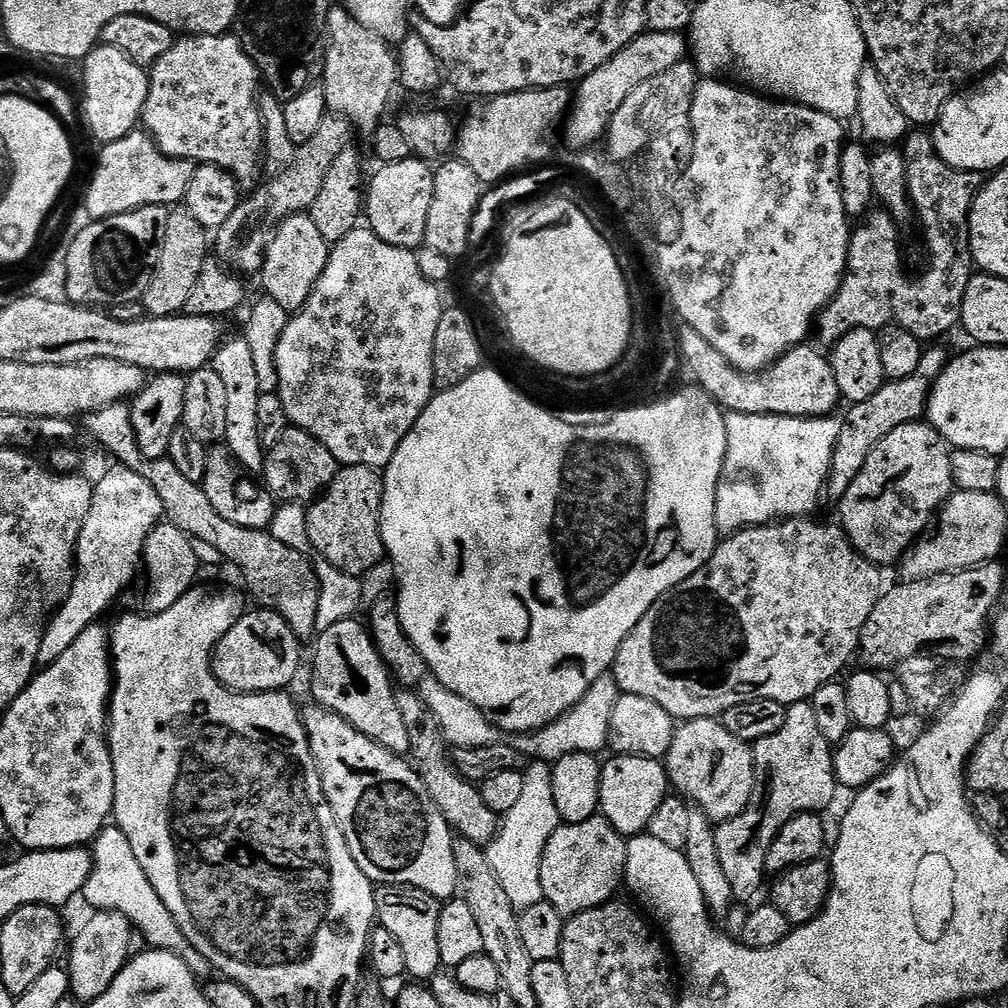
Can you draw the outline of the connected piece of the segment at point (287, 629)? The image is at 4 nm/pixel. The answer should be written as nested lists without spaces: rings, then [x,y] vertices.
[[[245,611],[212,650],[212,673],[225,688],[241,694],[279,692],[300,668],[300,644],[292,628],[276,612]]]

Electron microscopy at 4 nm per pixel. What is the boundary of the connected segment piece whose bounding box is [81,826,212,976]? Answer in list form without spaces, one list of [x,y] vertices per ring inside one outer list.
[[[106,826],[100,832],[92,846],[93,861],[91,874],[81,892],[95,911],[121,912],[132,926],[144,934],[149,947],[157,951],[172,951],[180,954],[193,973],[203,976],[211,971],[211,964],[196,950],[188,946],[188,939],[182,934],[181,928],[174,922],[173,915],[166,909],[162,898],[150,880],[146,878],[145,871],[134,858],[130,840],[115,826]]]

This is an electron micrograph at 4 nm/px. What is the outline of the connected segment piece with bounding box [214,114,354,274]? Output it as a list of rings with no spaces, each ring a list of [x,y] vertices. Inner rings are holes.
[[[329,114],[322,118],[318,131],[310,142],[299,145],[296,156],[286,167],[284,174],[272,179],[265,179],[264,185],[257,192],[252,192],[241,199],[240,204],[222,222],[222,226],[214,232],[214,256],[225,268],[237,273],[259,273],[264,267],[264,252],[272,240],[272,233],[288,216],[307,213],[314,206],[314,198],[322,191],[322,182],[326,182],[326,174],[334,158],[342,154],[344,148],[353,143],[354,129],[342,116]]]

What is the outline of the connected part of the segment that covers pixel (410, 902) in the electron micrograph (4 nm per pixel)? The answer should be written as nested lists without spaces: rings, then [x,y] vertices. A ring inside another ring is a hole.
[[[380,886],[375,889],[376,920],[379,927],[390,930],[406,957],[406,973],[413,981],[428,982],[442,965],[438,954],[438,918],[441,901],[417,888]]]

